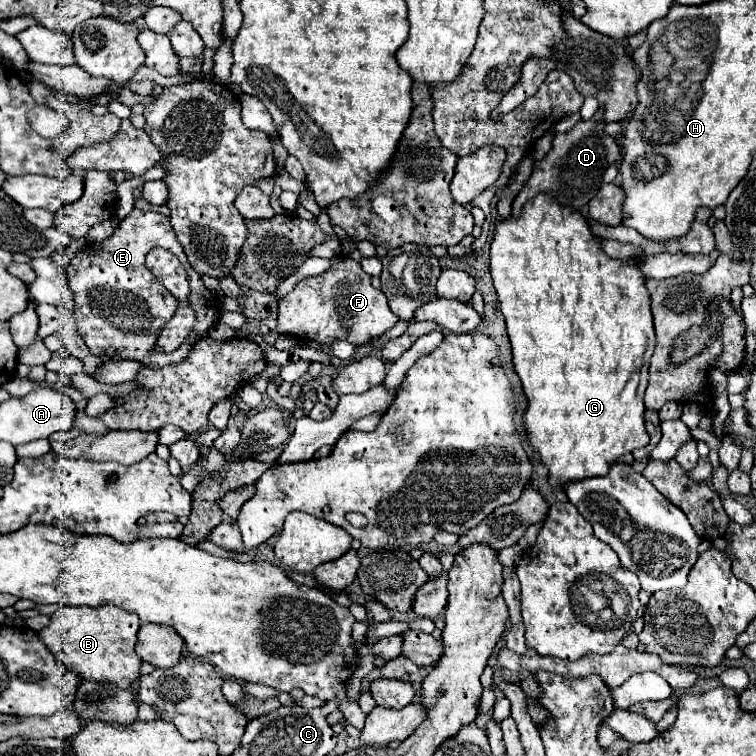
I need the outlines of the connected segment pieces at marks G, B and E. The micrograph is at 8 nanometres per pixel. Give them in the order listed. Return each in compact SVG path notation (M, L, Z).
M538 194L534 200L528 200L522 206L520 216L508 216L496 222L494 238L490 244L490 274L494 280L494 288L498 292L500 308L506 318L506 328L512 344L514 354L514 368L516 374L522 380L526 398L528 398L528 410L524 414L524 426L528 430L528 442L540 452L542 462L550 470L550 484L568 484L572 480L584 480L594 476L606 476L610 470L610 464L616 462L618 456L648 446L648 432L644 428L644 400L638 392L640 386L640 368L644 366L644 352L648 348L648 336L654 336L654 324L652 324L652 312L650 312L650 294L646 288L646 280L642 280L642 272L634 268L628 262L620 262L616 258L610 258L602 252L600 238L592 232L588 218L582 212L574 212L572 208L562 208L554 196Z
M102 604L96 608L62 606L52 614L50 624L42 628L38 636L52 652L58 652L60 662L76 670L84 680L114 682L120 688L128 688L138 678L142 662L134 652L138 628L138 616L114 604Z
M134 208L120 222L118 230L108 240L90 242L82 250L78 250L74 254L74 258L70 260L70 266L66 270L68 286L70 286L72 294L74 294L74 304L76 304L76 308L74 308L74 314L76 314L76 330L82 336L82 340L86 342L86 346L90 348L92 354L96 354L96 356L100 356L102 352L108 354L108 356L118 354L118 356L128 358L128 360L138 360L138 362L142 362L142 364L146 364L150 368L164 368L168 364L176 364L176 362L180 362L180 360L186 358L186 352L190 350L188 348L188 340L178 350L174 350L170 354L158 354L158 352L154 352L154 342L156 342L160 330L168 324L168 320L174 316L174 312L178 308L178 300L162 284L158 284L158 280L144 266L144 258L146 258L146 254L154 246L162 246L162 248L170 250L172 254L176 254L180 258L182 266L186 268L188 276L190 276L190 306L196 312L196 326L194 326L194 330L188 336L190 346L194 344L194 338L198 334L206 332L218 320L218 302L212 296L212 292L204 286L202 278L190 266L190 262L188 262L187 256L184 254L180 242L178 242L178 238L174 236L174 230L170 226L170 220L166 216L162 216L162 214L158 214L158 212L142 212L142 210Z

